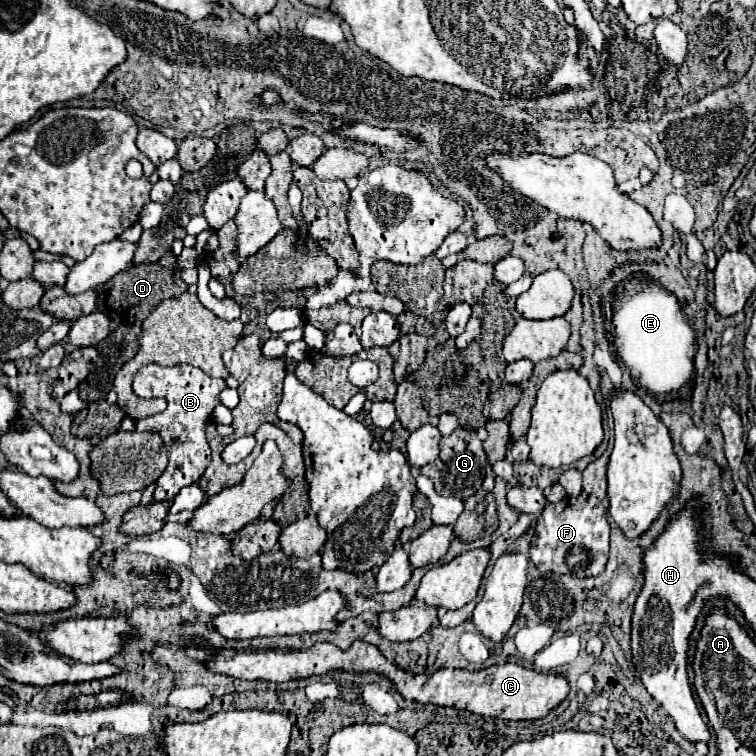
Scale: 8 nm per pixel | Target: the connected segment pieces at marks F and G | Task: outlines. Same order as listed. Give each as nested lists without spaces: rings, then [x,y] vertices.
[[[579,496],[565,498],[557,504],[547,504],[537,520],[535,534],[529,548],[531,562],[541,572],[553,574],[585,574],[597,576],[605,570],[609,554],[609,522],[607,510],[597,498]]]
[[[455,428],[453,434],[443,436],[439,442],[439,456],[433,464],[427,464],[421,468],[421,474],[431,478],[435,484],[437,494],[441,496],[455,496],[455,498],[469,498],[473,496],[485,478],[485,468],[487,468],[487,456],[481,446],[481,440],[473,430],[465,428]]]

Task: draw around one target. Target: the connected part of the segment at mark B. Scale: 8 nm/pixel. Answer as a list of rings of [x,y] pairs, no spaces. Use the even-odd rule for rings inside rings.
[[[147,364],[135,374],[133,392],[137,396],[147,398],[163,396],[167,400],[167,408],[161,414],[137,420],[137,424],[135,424],[137,432],[159,432],[159,436],[167,448],[169,464],[157,480],[157,486],[153,492],[155,502],[173,500],[175,494],[183,486],[195,484],[201,478],[201,474],[205,472],[205,468],[209,466],[211,450],[205,440],[205,424],[209,422],[213,408],[219,404],[219,394],[225,388],[227,388],[225,382],[207,376],[205,372],[201,372],[201,368],[195,368],[195,366],[163,368],[157,364]],[[173,438],[179,438],[181,442],[175,444],[175,442],[171,442]]]

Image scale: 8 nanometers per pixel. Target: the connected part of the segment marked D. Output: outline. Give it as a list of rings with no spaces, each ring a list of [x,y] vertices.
[[[167,252],[159,262],[131,266],[125,272],[119,272],[105,284],[97,288],[97,308],[109,316],[113,324],[137,324],[143,322],[161,300],[177,298],[187,290],[187,284],[181,280],[181,268],[173,252]]]

